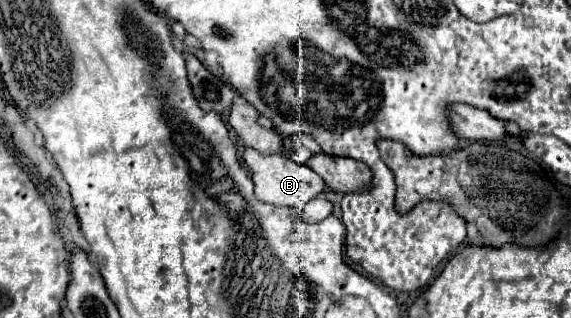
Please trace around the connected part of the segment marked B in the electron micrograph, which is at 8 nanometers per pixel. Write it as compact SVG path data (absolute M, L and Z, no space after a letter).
M252 148L244 150L244 162L248 164L254 184L256 184L256 198L268 204L276 206L292 206L292 208L304 208L312 198L316 198L324 188L324 180L306 164L294 162L288 154L274 154L274 156L264 156Z

